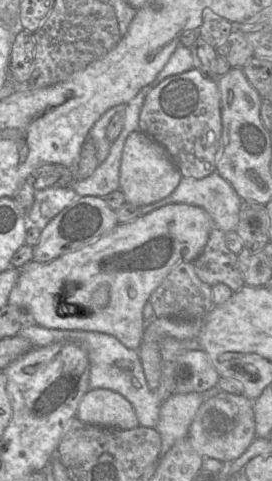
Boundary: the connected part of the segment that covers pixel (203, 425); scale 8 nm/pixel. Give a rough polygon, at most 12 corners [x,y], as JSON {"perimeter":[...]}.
{"perimeter":[[205,400],[187,438],[203,458],[228,462],[256,438],[254,401]]}

